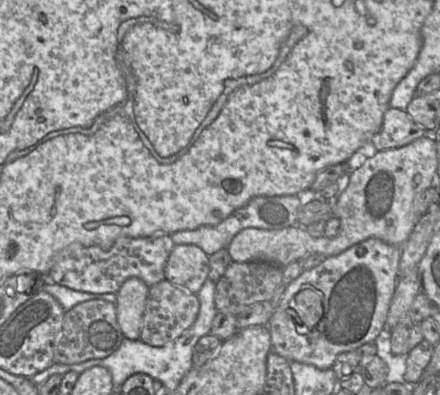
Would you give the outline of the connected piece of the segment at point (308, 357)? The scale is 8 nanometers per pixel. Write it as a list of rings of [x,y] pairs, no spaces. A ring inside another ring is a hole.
[[[369,238],[340,254],[326,257],[314,268],[303,269],[301,275],[287,285],[267,324],[272,350],[288,362],[310,364],[323,370],[331,368],[339,354],[374,342],[387,320],[397,284],[400,258],[401,247],[378,238]],[[305,288],[315,288],[323,294],[323,316],[311,329],[289,307],[294,296]]]

